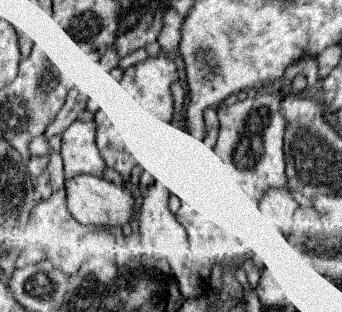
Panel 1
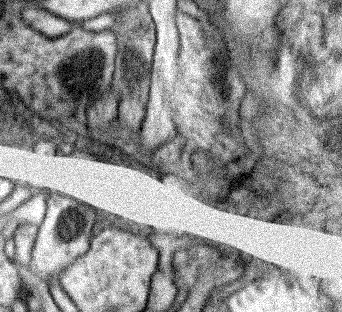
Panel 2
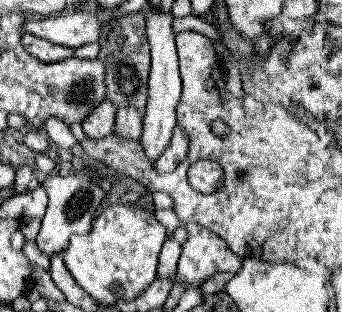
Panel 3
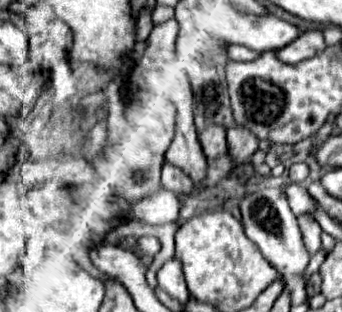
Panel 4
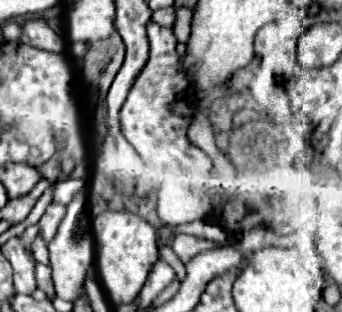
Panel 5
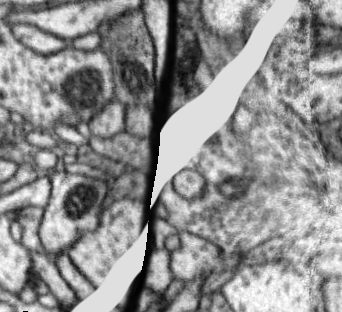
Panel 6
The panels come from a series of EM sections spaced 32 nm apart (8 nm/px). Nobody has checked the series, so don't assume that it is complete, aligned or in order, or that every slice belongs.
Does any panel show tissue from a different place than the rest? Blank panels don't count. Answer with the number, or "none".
1

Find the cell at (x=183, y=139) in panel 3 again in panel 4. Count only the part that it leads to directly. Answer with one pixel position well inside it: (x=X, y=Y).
(x=175, y=180)

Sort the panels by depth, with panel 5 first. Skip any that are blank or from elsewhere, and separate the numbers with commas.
5, 4, 2, 6, 3

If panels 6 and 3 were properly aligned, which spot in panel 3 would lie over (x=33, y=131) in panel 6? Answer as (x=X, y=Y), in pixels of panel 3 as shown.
(x=29, y=134)

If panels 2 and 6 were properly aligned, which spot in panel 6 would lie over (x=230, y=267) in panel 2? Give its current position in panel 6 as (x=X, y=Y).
(x=227, y=256)

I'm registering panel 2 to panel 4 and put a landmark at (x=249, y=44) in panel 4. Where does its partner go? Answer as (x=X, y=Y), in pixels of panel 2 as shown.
(x=96, y=12)

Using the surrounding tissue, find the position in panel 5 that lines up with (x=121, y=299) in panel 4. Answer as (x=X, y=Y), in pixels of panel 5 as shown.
(x=212, y=297)

